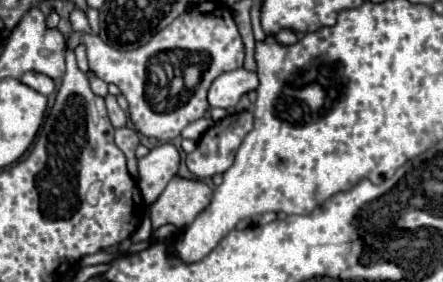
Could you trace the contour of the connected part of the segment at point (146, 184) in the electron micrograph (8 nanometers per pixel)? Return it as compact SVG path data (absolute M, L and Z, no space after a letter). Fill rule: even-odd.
M172 143L156 145L150 153L138 159L138 173L140 173L140 187L144 201L150 205L158 199L164 191L168 181L178 173L180 153Z

